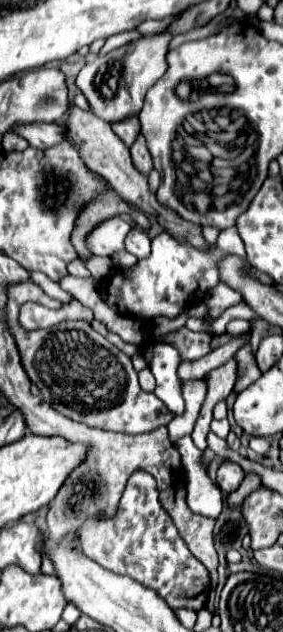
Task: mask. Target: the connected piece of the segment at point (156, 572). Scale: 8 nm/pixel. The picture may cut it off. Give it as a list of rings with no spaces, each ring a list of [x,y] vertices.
[[[134,472],[112,518],[86,520],[80,528],[80,544],[86,556],[112,572],[132,576],[136,582],[158,592],[170,608],[200,610],[206,606],[210,578],[204,564],[188,550],[172,518],[160,508],[156,480],[146,472]]]

